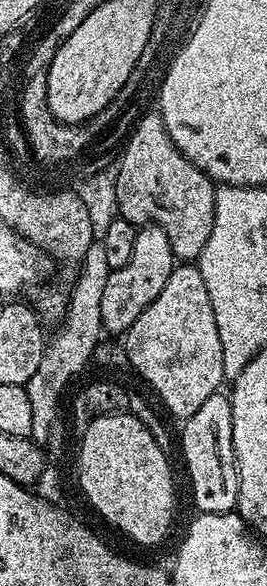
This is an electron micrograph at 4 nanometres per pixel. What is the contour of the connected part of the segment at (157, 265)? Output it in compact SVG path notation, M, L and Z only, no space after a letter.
M144 225L138 229L136 244L132 247L132 259L124 263L124 267L111 269L104 295L100 302L100 319L103 330L110 335L122 335L140 319L140 311L160 295L164 283L168 283L168 275L172 275L176 258L172 251L172 243L168 243L168 235L158 225Z

